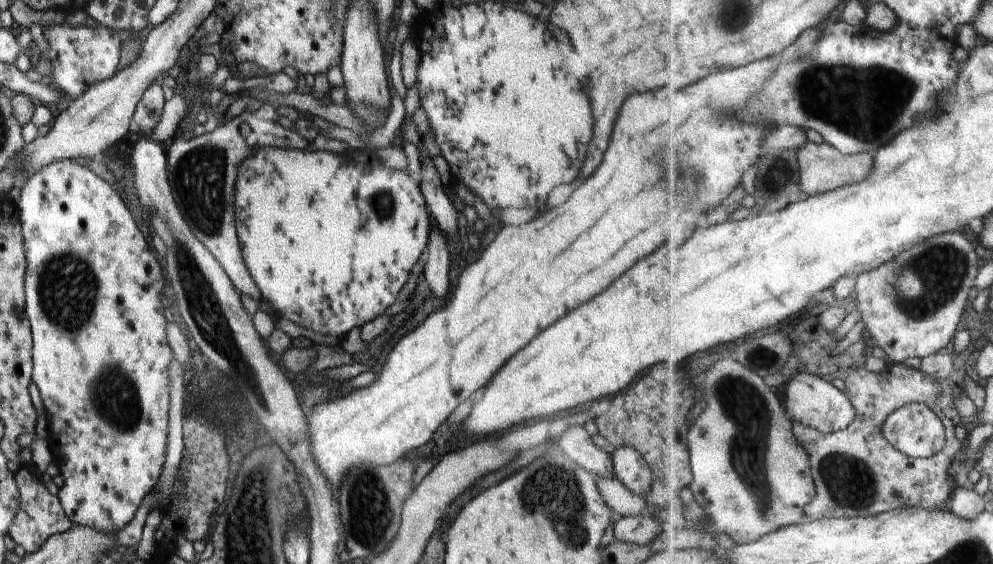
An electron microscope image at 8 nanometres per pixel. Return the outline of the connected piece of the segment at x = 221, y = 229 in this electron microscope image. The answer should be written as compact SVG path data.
M264 102L254 112L242 111L239 115L230 116L227 120L220 120L210 126L207 133L199 137L187 140L173 140L166 147L167 170L169 183L173 197L175 198L178 210L188 223L192 234L206 247L206 250L220 263L228 278L232 281L235 289L241 296L251 296L260 306L263 298L260 289L254 284L254 280L248 274L248 267L245 265L241 244L238 242L235 227L235 186L237 181L237 167L246 158L253 155L257 150L272 147L275 149L296 149L304 151L311 144L298 132L284 130L276 120L279 115L276 113L276 106Z

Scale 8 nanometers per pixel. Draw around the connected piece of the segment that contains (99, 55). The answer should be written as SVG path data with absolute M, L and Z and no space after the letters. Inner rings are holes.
M72 19L68 26L52 25L42 30L50 47L40 56L49 58L53 82L68 101L82 96L94 83L108 80L117 73L122 44L118 31L102 26L91 29L82 25L81 19Z

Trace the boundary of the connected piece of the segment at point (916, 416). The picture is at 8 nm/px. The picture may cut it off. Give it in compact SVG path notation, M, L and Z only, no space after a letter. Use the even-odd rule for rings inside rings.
M925 403L907 404L893 412L883 431L904 454L921 459L936 456L947 443L944 421Z

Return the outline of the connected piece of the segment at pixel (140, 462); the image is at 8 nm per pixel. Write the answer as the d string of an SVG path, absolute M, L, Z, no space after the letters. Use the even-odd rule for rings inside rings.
M64 159L61 161L52 162L48 166L45 166L42 170L39 170L35 175L32 175L21 188L21 200L18 203L19 217L21 229L25 238L24 241L24 254L27 260L27 269L24 275L25 286L25 303L26 303L26 316L29 318L31 324L31 335L33 338L33 373L31 380L39 388L42 400L44 412L49 417L49 432L50 437L47 438L49 443L49 449L52 453L54 461L58 464L59 474L64 478L64 484L58 491L58 500L62 505L65 515L73 522L74 525L80 525L85 527L99 530L103 533L120 533L123 528L128 525L136 514L136 510L140 506L142 499L146 494L149 494L157 485L159 476L162 472L162 467L165 463L166 451L167 451L167 434L169 427L169 394L170 394L170 379L169 368L170 363L175 359L175 354L172 352L170 345L167 341L166 327L167 321L164 317L164 307L160 301L160 297L164 294L164 282L162 278L162 268L156 260L156 256L152 253L151 244L147 243L142 235L142 231L139 229L133 213L131 213L125 202L122 200L120 194L118 194L103 178L100 178L97 174L94 174L88 167L83 167L76 163L72 159Z

